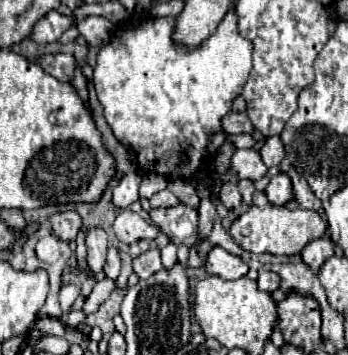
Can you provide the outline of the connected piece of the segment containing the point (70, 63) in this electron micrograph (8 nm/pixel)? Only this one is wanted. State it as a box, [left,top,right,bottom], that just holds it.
[40,53,76,81]

